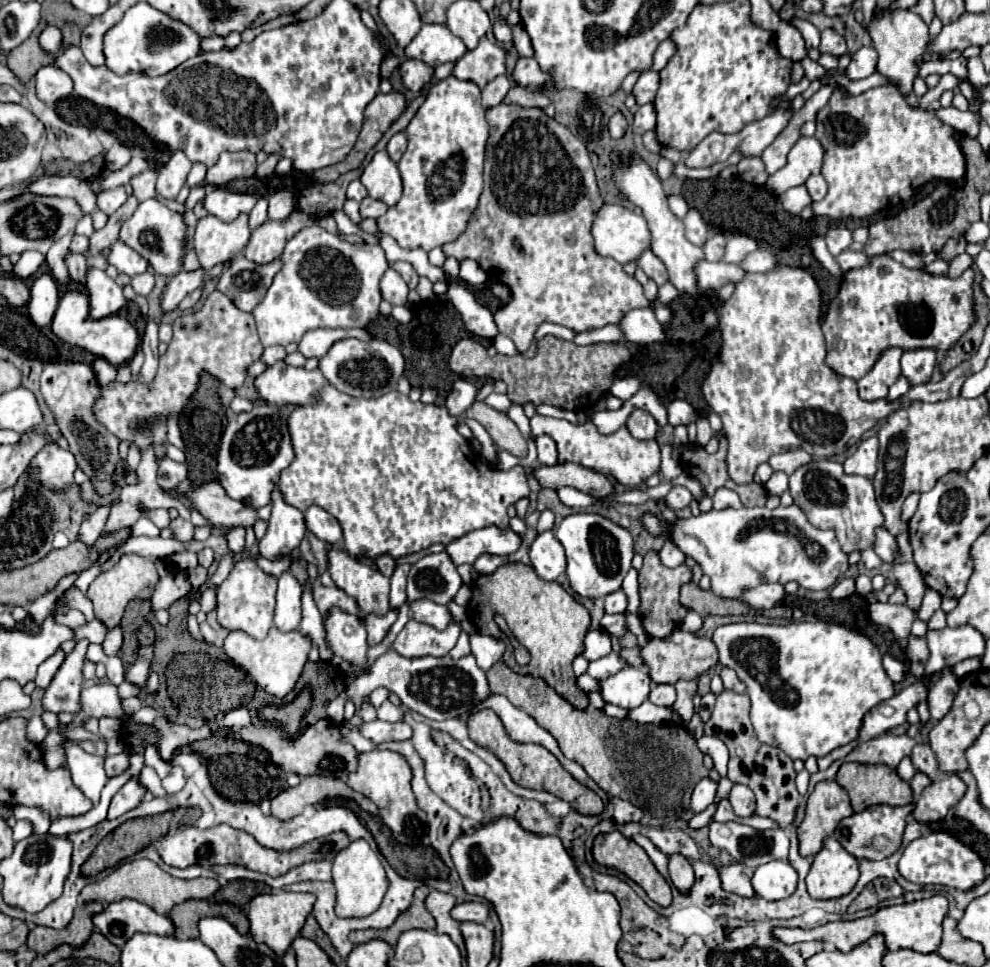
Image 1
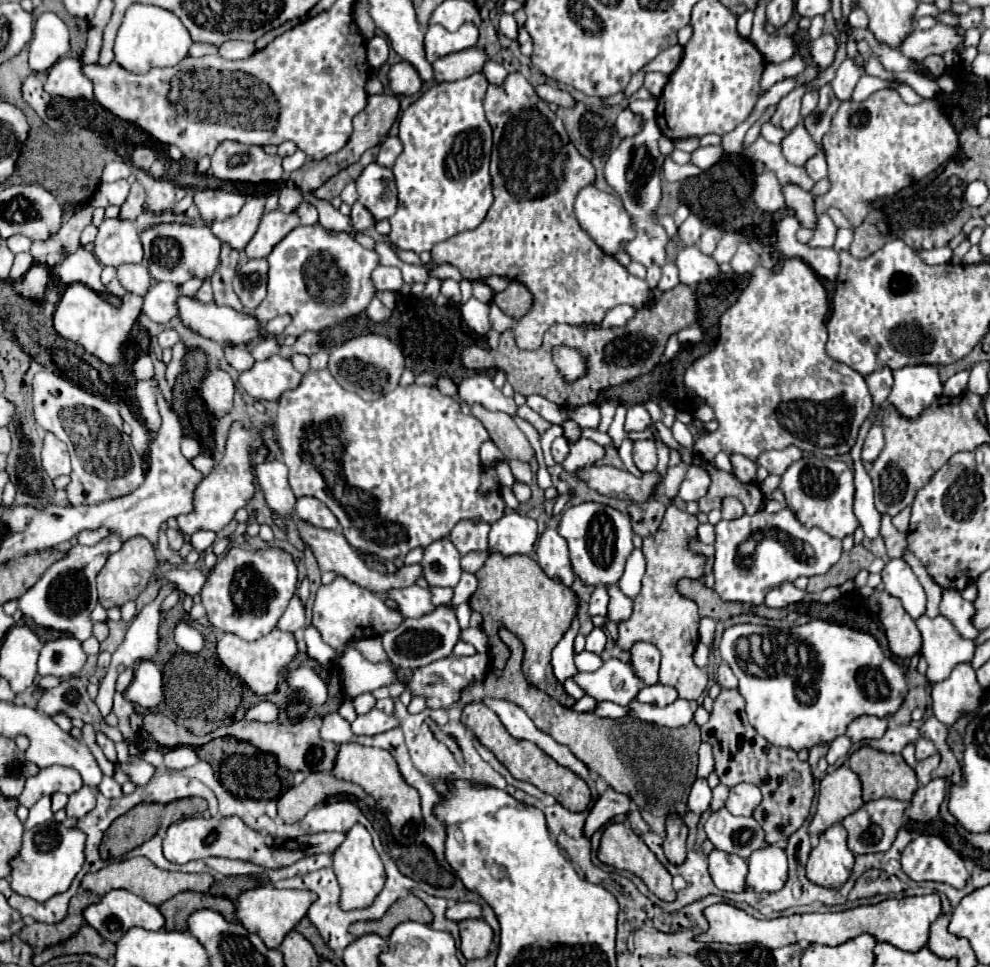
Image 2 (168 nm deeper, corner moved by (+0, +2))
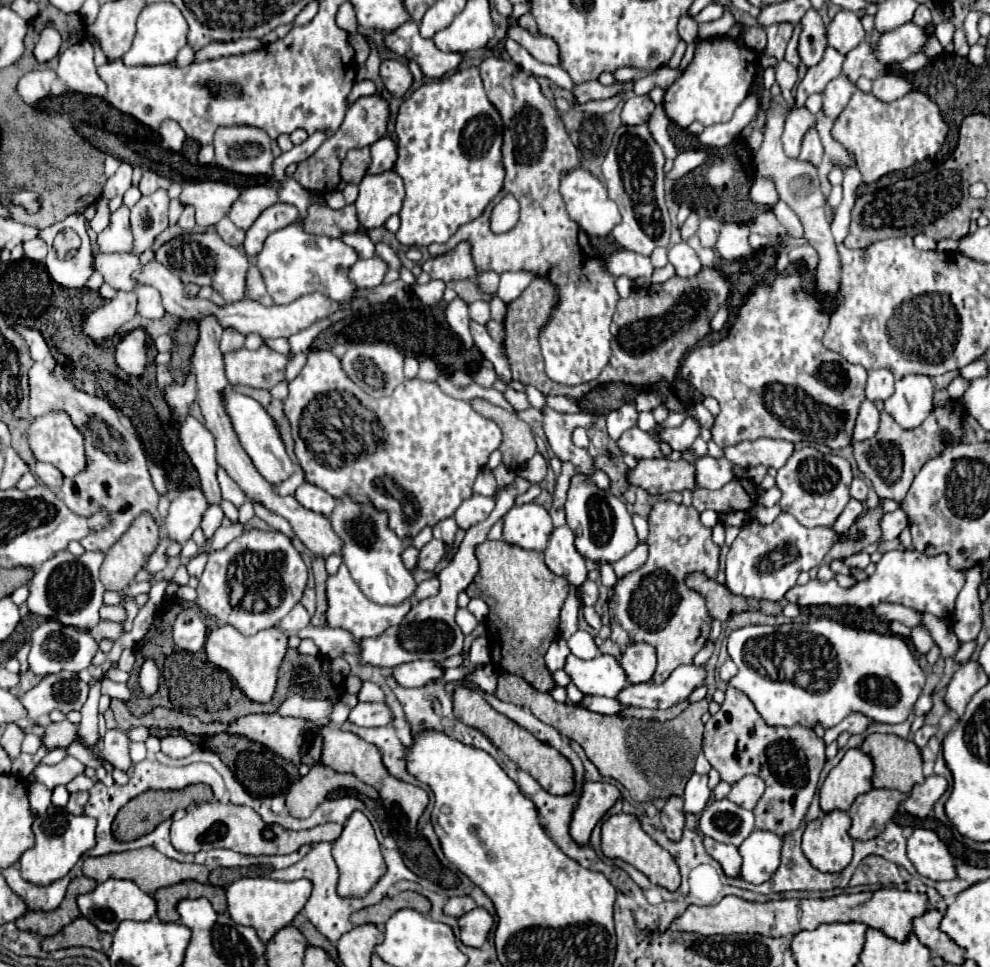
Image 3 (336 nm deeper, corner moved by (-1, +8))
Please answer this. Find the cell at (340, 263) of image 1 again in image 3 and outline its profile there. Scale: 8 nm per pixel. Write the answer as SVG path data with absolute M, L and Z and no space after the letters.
M292 223L280 231L268 235L264 249L256 257L256 265L266 281L268 293L274 305L286 305L296 301L300 295L314 291L316 283L322 295L332 301L348 301L356 295L358 287L348 277L350 267L358 261L358 251L346 245L342 239L332 239L326 235L310 235L304 231L302 223Z

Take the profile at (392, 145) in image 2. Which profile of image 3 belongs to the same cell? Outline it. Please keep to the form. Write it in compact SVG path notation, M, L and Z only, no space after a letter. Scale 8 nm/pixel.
M390 137L378 139L372 147L372 165L368 167L368 173L382 173L394 167L396 163L396 145Z

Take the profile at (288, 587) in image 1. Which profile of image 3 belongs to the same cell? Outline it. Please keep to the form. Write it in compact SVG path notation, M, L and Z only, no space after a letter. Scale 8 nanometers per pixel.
M298 603L298 605L294 605L292 611L280 621L280 627L282 627L284 631L288 631L288 633L296 633L296 631L300 631L302 627L306 627L308 623L310 623L310 613L304 609L302 603Z

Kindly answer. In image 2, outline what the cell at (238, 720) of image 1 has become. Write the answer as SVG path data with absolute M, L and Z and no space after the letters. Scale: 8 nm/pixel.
M263 701L247 711L247 719L251 719L251 721L265 721L267 723L267 721L275 721L277 717L279 717L279 707L269 701Z

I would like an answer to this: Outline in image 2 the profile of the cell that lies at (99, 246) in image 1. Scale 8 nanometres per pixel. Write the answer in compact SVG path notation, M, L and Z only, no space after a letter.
M135 181L135 183L131 185L131 193L129 193L127 201L121 205L121 215L119 215L119 217L121 217L121 219L131 219L131 221L135 221L137 215L141 213L141 209L143 209L145 197L147 197L145 187L143 187L139 181Z

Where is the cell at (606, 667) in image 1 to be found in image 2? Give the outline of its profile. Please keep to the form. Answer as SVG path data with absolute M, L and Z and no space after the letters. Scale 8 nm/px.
M581 651L575 655L575 667L579 671L593 671L593 669L599 669L601 665L603 665L601 657L591 651Z

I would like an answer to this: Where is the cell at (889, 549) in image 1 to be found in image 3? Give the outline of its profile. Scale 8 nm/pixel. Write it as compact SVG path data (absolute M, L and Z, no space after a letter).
M854 479L852 485L850 485L850 495L854 499L858 499L860 503L866 503L868 501L868 485L864 479Z

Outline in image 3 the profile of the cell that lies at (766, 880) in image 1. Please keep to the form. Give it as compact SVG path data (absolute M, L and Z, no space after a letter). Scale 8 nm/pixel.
M760 829L752 831L740 845L740 855L744 859L740 877L754 885L772 879L774 871L778 871L780 849L782 849L782 837L770 831Z

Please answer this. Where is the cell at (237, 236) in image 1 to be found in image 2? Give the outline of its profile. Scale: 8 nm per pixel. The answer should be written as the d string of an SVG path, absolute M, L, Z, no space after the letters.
M249 197L247 203L243 205L243 209L239 211L239 215L229 217L225 221L215 221L209 225L209 229L223 243L229 243L229 245L233 245L233 249L241 251L255 235L261 213L263 213L261 197Z

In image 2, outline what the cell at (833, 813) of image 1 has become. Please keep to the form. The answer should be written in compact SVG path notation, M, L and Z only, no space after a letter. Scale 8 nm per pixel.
M847 765L837 767L819 785L817 813L809 825L811 835L821 835L827 827L841 823L863 805L861 779Z

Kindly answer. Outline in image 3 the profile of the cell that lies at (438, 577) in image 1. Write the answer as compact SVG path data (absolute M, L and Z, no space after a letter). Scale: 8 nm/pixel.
M448 517L448 519L444 519L444 521L434 525L434 537L442 539L446 543L446 547L452 547L456 531L458 531L458 525L456 525L454 517Z

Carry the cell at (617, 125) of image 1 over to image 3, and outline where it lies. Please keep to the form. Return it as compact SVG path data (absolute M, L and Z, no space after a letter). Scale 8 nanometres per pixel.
M632 95L624 103L620 119L622 119L624 125L640 125L640 123L648 121L652 109L654 109L654 103L652 103L652 99L648 95L642 95L642 97Z

